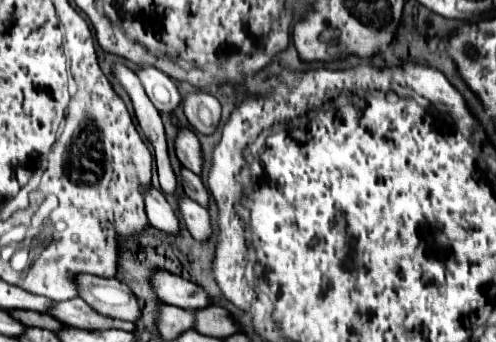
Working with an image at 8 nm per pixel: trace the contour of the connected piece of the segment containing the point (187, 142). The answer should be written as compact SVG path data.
M180 128L176 138L174 138L174 148L176 156L182 162L184 168L192 170L194 174L202 172L202 152L200 152L200 142L196 134L188 128Z

